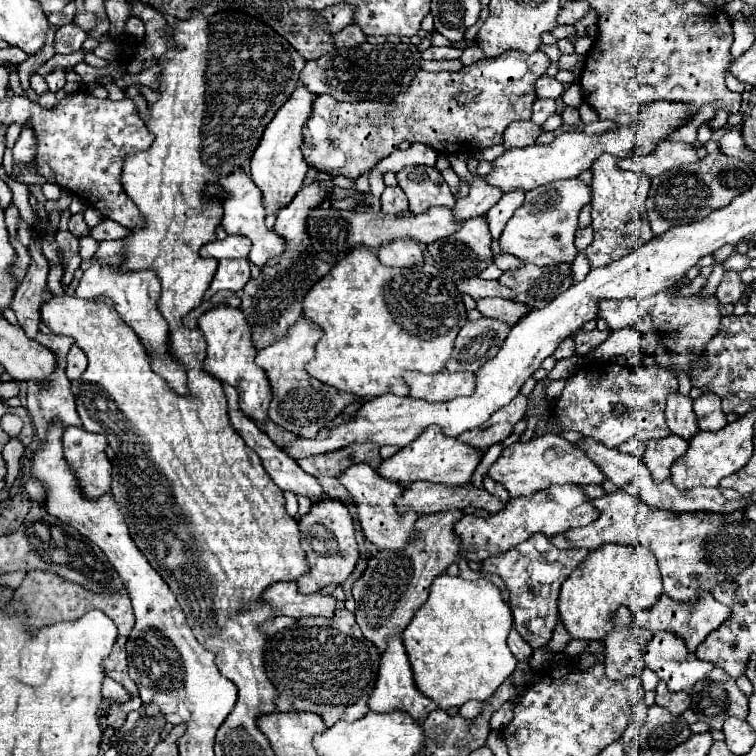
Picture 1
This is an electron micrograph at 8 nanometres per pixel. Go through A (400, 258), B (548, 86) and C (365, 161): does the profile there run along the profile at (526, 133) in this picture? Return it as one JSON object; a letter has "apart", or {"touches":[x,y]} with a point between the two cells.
{"A":"apart","B":"apart","C":{"touches":[509,125]}}

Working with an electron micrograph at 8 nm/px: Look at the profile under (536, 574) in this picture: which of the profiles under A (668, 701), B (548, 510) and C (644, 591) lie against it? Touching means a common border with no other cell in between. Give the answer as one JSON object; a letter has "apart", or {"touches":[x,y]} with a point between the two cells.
{"A":"apart","B":{"touches":[518,544]},"C":{"touches":[561,585]}}

